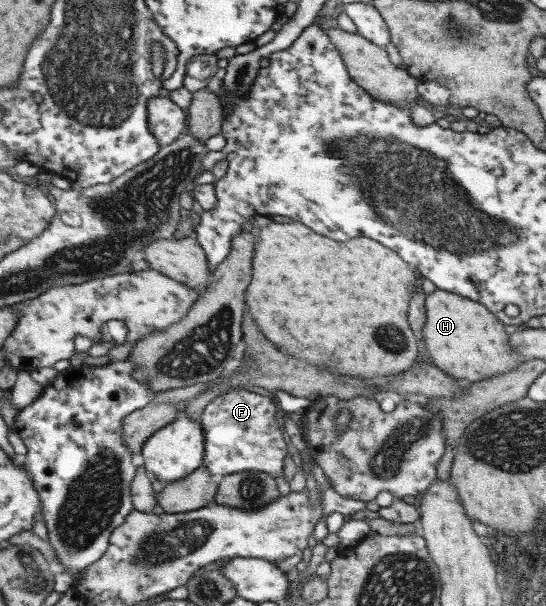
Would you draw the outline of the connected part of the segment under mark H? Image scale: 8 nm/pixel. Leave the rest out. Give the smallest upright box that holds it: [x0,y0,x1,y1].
[420,288,525,383]

